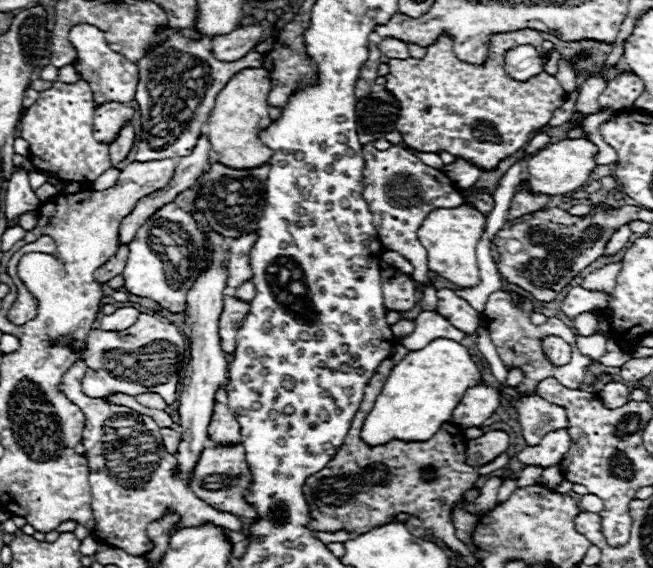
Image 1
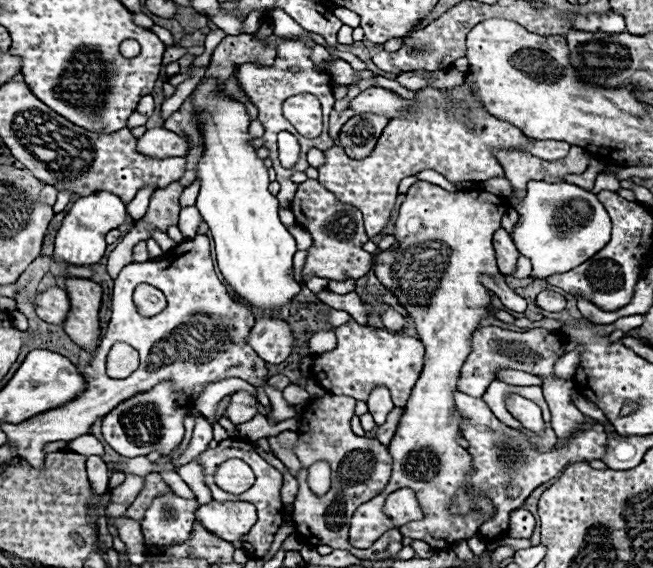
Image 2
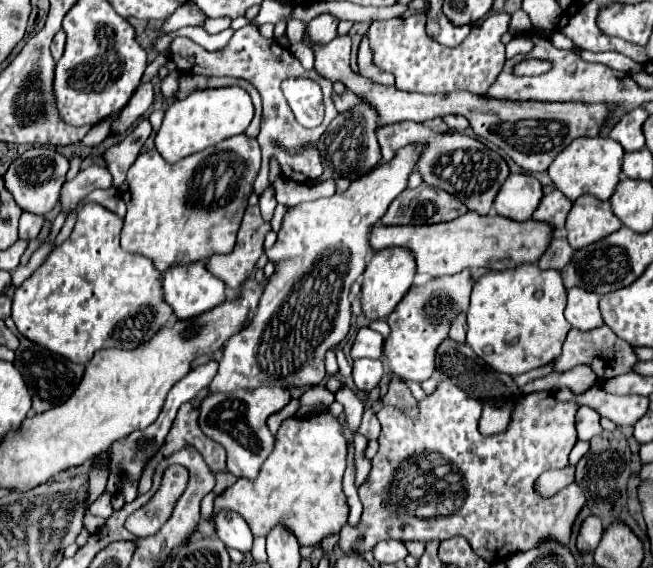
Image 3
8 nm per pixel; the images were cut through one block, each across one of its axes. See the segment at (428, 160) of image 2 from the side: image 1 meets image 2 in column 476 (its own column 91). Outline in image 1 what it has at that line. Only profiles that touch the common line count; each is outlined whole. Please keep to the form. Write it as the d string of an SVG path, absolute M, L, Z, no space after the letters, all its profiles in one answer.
M82 80L74 84L54 82L50 90L40 92L38 102L24 110L20 118L20 136L30 144L30 162L40 172L56 174L64 182L94 182L112 168L108 146L92 136L94 100Z

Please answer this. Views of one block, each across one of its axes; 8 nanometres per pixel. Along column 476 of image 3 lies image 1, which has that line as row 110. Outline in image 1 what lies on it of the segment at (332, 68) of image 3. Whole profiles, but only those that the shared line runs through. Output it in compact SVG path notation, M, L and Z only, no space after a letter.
M108 102L96 106L94 112L94 138L98 142L110 144L120 134L122 126L134 118L134 108L122 102Z

